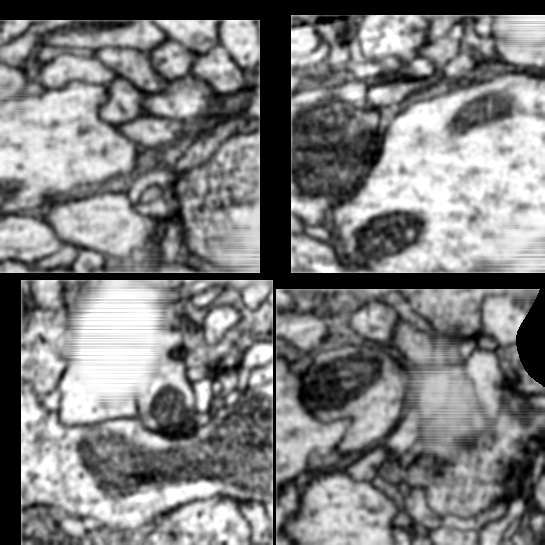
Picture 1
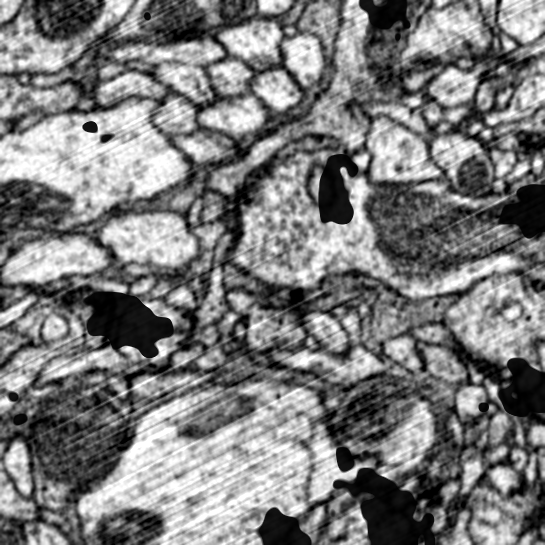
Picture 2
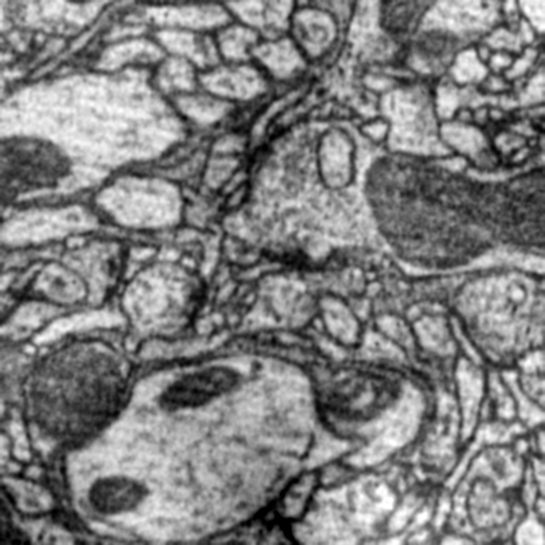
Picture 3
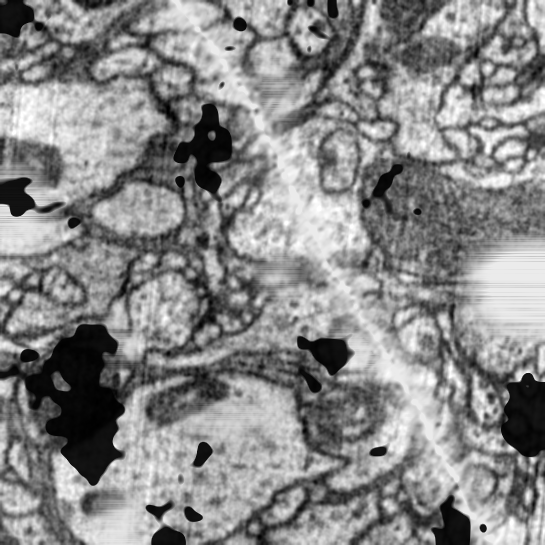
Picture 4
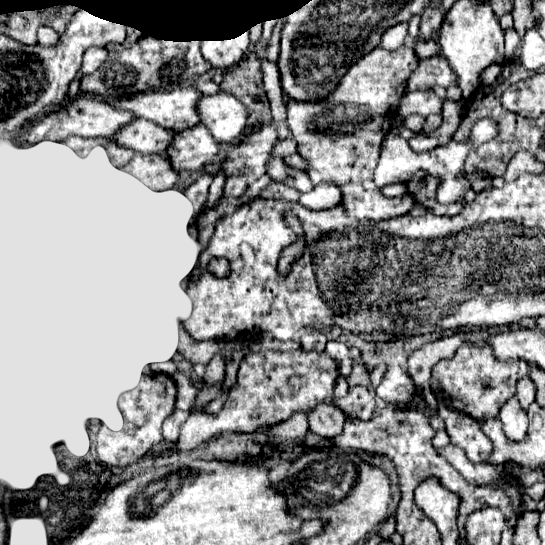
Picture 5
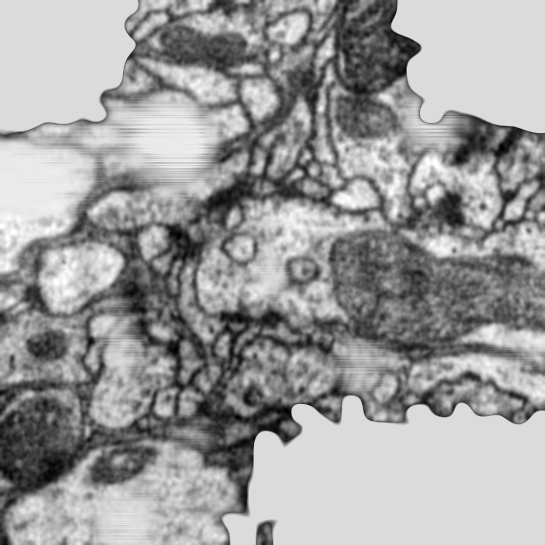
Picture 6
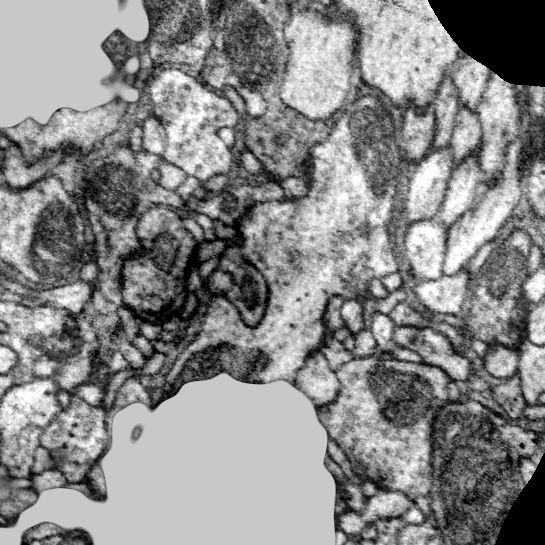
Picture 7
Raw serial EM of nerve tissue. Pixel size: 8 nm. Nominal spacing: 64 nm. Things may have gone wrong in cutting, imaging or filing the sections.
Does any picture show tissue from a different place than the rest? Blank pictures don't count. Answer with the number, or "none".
none

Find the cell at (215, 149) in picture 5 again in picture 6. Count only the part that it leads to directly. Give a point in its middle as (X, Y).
(224, 126)

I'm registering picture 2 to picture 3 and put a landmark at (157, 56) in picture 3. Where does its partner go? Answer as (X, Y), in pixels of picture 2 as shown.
(140, 92)

